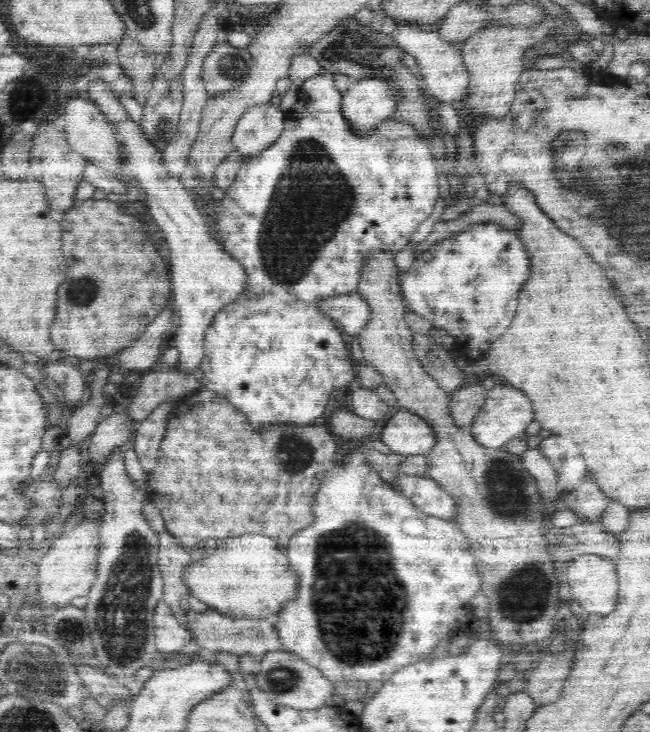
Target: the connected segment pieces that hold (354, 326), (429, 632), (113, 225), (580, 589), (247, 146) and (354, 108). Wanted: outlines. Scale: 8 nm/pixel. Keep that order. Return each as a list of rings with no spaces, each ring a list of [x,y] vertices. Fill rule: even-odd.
[[[356,293],[340,294],[318,301],[318,308],[343,328],[345,338],[356,338],[370,318],[369,304]]]
[[[351,450],[344,455],[342,464],[334,464],[332,470],[324,475],[324,480],[320,490],[316,492],[316,500],[312,511],[315,520],[311,526],[298,530],[292,535],[287,547],[287,556],[290,560],[292,570],[296,572],[298,579],[298,592],[294,600],[284,602],[280,613],[272,619],[278,631],[278,637],[282,641],[282,648],[286,651],[294,652],[303,658],[310,666],[321,670],[321,673],[328,678],[360,678],[360,680],[388,680],[392,675],[412,664],[430,658],[432,650],[438,646],[438,642],[446,636],[452,636],[454,632],[466,632],[466,628],[474,616],[466,612],[468,602],[481,590],[481,578],[478,568],[475,567],[476,558],[472,554],[471,542],[461,531],[458,525],[452,521],[445,521],[444,518],[436,518],[426,515],[420,508],[417,508],[410,498],[403,496],[397,488],[393,488],[390,483],[386,483],[380,478],[380,474],[373,467],[367,467],[367,460],[362,453]]]
[[[108,199],[78,201],[75,207],[72,207],[68,212],[60,214],[59,222],[63,232],[61,249],[66,257],[67,269],[65,272],[66,280],[64,280],[57,293],[56,316],[52,326],[50,326],[51,341],[57,351],[64,352],[70,356],[77,356],[80,360],[116,355],[116,352],[129,347],[145,331],[147,324],[151,323],[153,318],[166,305],[172,303],[173,287],[169,279],[168,263],[156,251],[157,245],[148,237],[146,225],[138,217],[128,214],[128,209],[124,209],[122,203],[109,201]]]
[[[584,554],[568,562],[563,568],[562,576],[566,579],[573,600],[592,615],[608,615],[618,604],[619,580],[617,579],[615,561],[594,554]]]
[[[256,104],[238,120],[231,143],[240,156],[256,156],[267,150],[284,130],[285,115],[280,108]]]
[[[353,79],[350,88],[343,92],[340,109],[352,125],[352,131],[364,136],[372,127],[392,118],[398,100],[400,93],[387,80]]]

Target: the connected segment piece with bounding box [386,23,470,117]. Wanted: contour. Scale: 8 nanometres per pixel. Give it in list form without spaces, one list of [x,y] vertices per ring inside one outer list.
[[[390,23],[386,27],[386,31],[394,45],[400,48],[402,52],[414,56],[418,71],[422,73],[426,79],[426,92],[430,99],[440,101],[441,103],[450,103],[454,108],[458,109],[459,114],[469,115],[469,112],[461,112],[461,102],[465,99],[465,94],[468,88],[470,75],[464,67],[459,45],[453,45],[441,38],[439,32],[426,32],[422,26],[418,24],[396,24]]]

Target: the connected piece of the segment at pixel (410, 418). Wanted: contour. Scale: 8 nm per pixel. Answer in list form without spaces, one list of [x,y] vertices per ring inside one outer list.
[[[396,409],[388,416],[378,439],[391,452],[407,457],[426,455],[436,442],[432,427],[405,409]]]

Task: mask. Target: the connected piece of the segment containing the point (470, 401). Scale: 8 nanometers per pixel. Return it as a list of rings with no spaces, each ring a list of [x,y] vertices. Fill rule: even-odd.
[[[477,379],[475,384],[466,384],[450,394],[450,415],[458,427],[469,427],[484,406],[488,390]]]

